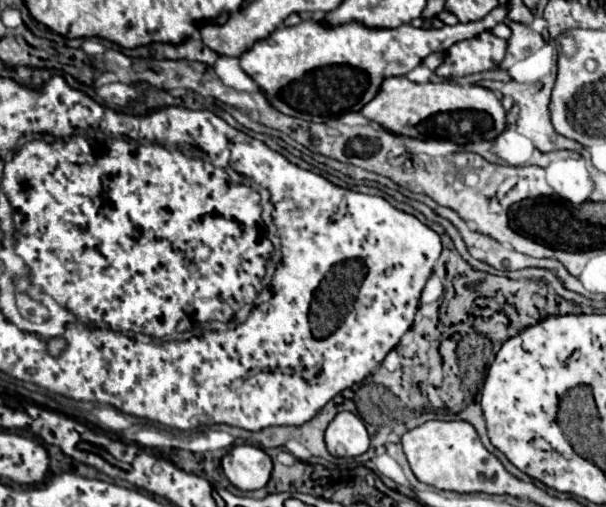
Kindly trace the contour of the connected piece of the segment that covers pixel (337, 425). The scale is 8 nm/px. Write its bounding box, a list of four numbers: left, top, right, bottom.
[325,411,369,457]

